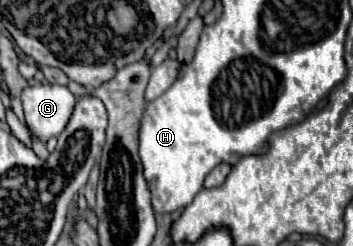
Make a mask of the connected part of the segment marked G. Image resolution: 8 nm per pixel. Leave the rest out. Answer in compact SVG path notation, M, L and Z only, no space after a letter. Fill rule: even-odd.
M51 83L25 87L21 101L31 133L35 133L43 141L57 137L59 131L63 131L75 105L75 97L65 85Z

